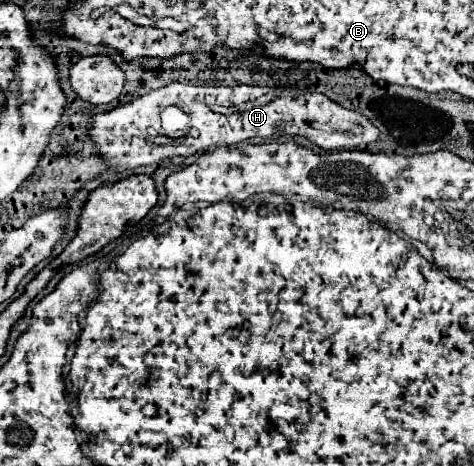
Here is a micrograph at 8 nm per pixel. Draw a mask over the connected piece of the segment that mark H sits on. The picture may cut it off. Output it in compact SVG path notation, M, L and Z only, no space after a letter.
M174 82L168 86L151 90L149 94L121 104L109 112L93 116L89 122L89 138L97 146L97 154L115 172L157 164L175 156L191 156L197 146L175 144L175 138L165 136L161 130L161 112L167 106L187 108L191 128L201 132L201 154L215 146L231 146L249 138L275 138L275 136L303 136L319 148L331 150L363 150L367 144L377 140L379 130L359 112L347 110L337 102L317 92L283 92L281 96L269 96L269 88L253 86L193 86Z

